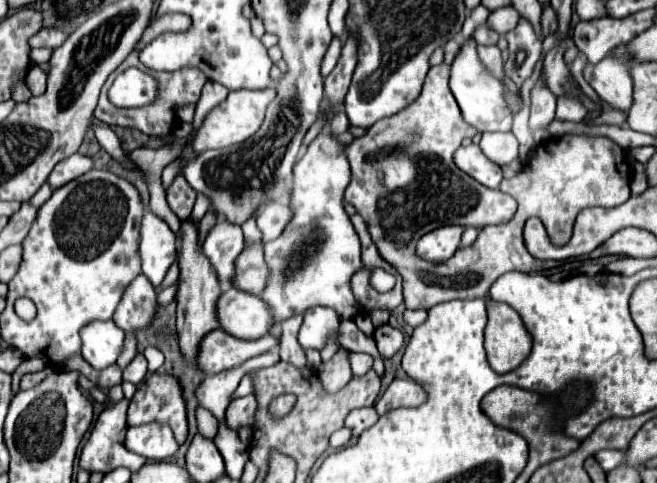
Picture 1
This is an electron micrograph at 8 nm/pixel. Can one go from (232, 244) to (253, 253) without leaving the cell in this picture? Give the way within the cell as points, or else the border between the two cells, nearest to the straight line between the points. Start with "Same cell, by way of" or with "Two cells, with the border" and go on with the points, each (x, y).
Two cells, with the border (233, 286), (235, 271), (234, 263), (235, 260), (239, 257), (239, 254), (242, 254), (244, 248), (244, 241)

